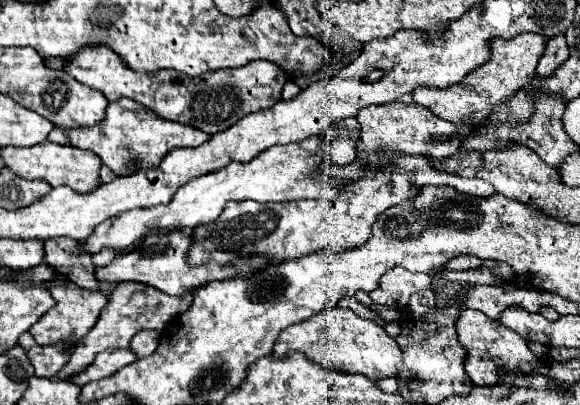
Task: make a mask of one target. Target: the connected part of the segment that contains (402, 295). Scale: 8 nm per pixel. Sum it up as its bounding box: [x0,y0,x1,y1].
[369,266,431,310]

